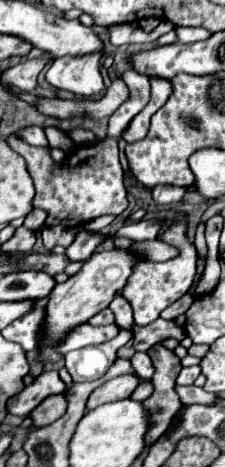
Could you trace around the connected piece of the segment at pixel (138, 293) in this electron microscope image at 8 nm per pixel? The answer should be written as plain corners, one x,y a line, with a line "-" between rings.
178,211
176,213
176,221
170,223
166,227
166,231
162,235
158,235
158,241
164,241
172,247
178,249
178,257
164,261
164,263
152,263
152,261
144,261
138,263
132,269
132,275
128,277
128,283
122,289
122,297
130,301
132,309
134,309
134,321
138,325
148,325
152,321
156,321
160,317
160,313
172,305
174,301
178,301
192,285
194,277
196,277
196,263
198,263
198,251
194,247
192,241
188,241
188,225
186,225
186,213

